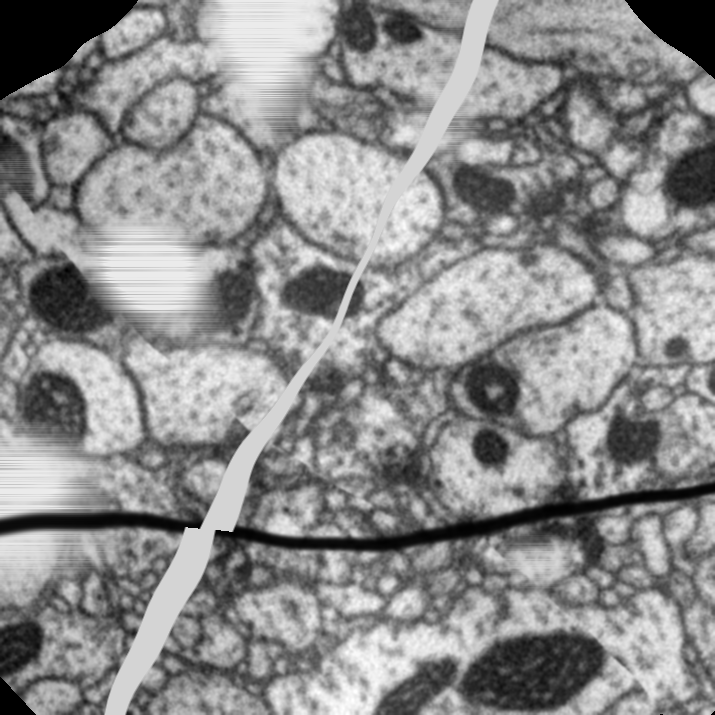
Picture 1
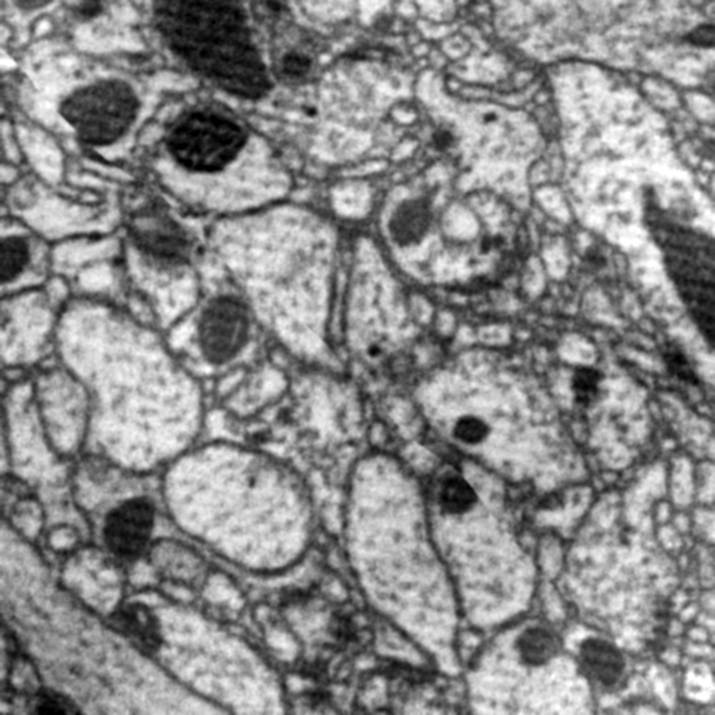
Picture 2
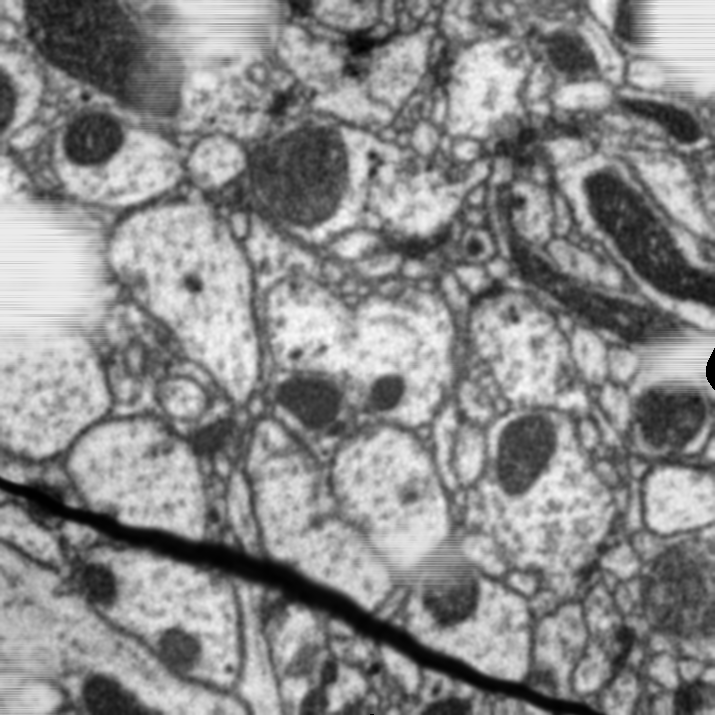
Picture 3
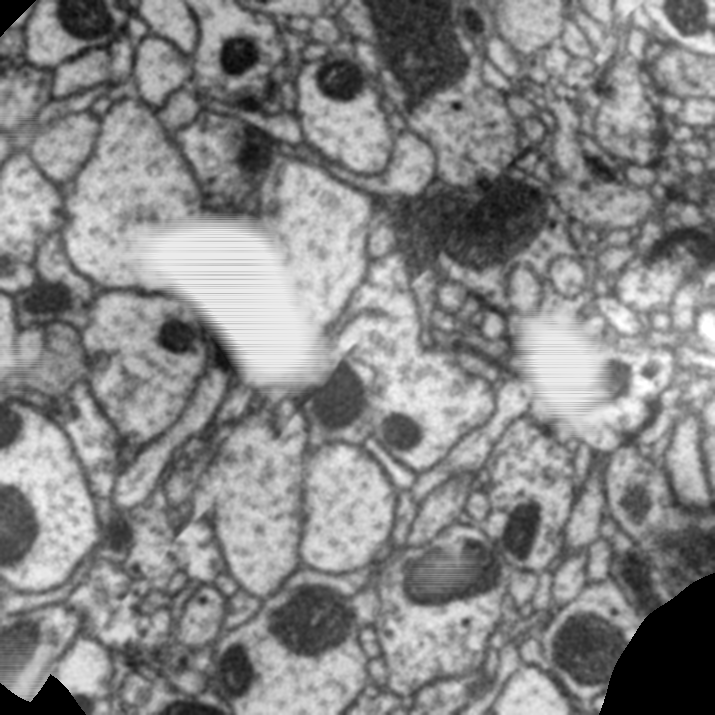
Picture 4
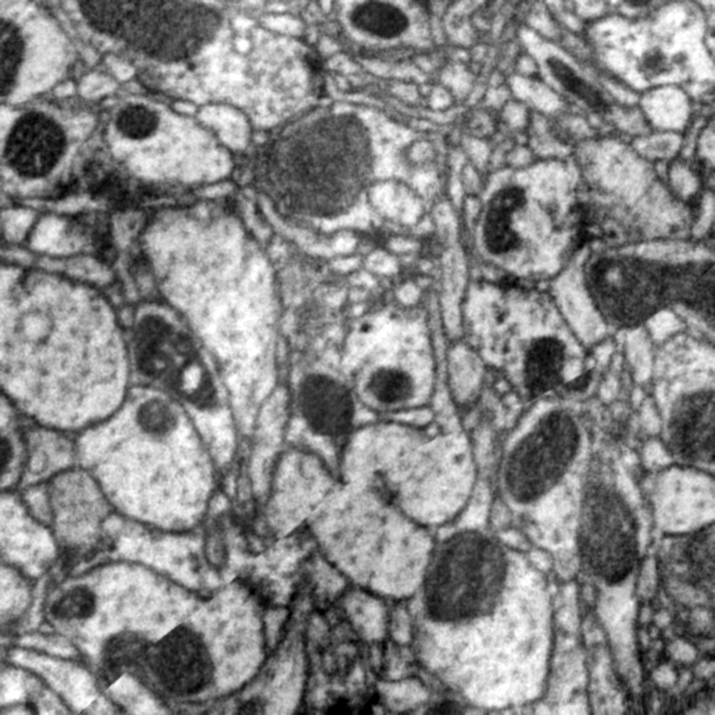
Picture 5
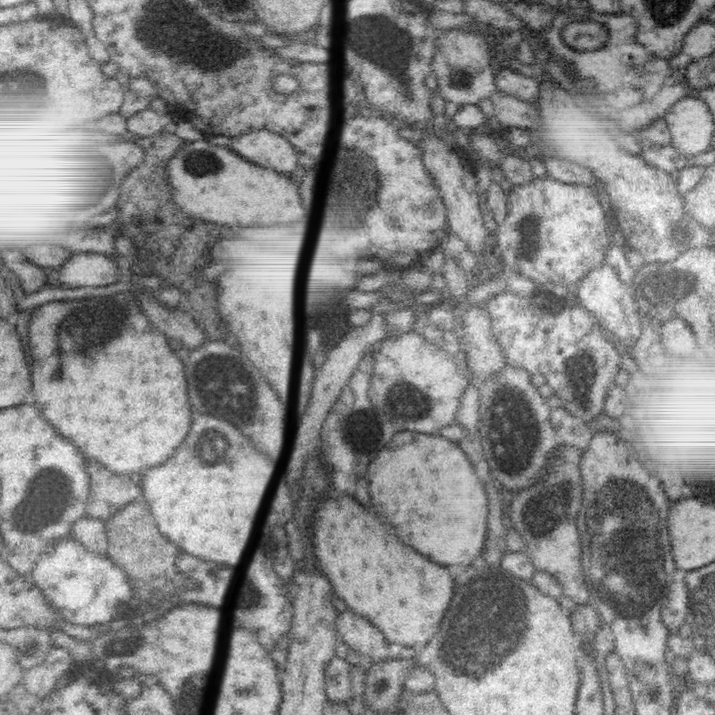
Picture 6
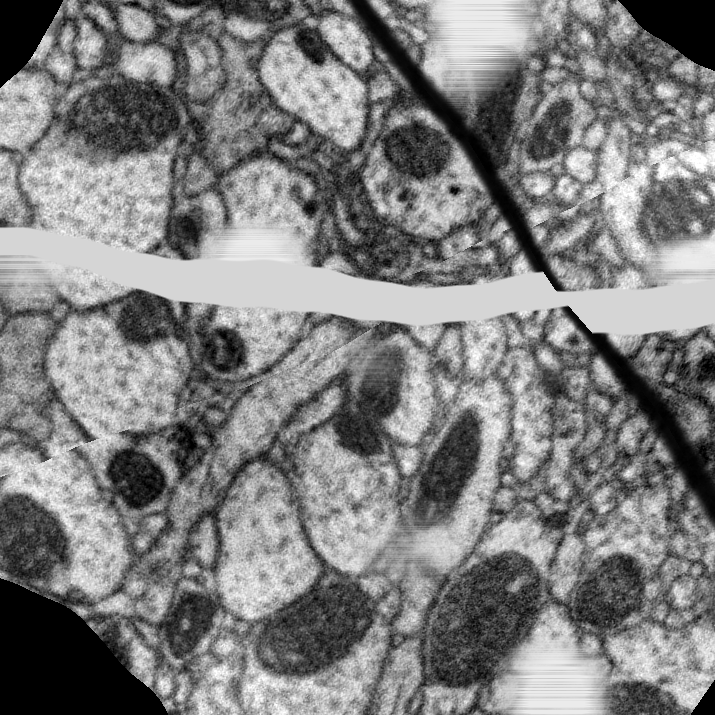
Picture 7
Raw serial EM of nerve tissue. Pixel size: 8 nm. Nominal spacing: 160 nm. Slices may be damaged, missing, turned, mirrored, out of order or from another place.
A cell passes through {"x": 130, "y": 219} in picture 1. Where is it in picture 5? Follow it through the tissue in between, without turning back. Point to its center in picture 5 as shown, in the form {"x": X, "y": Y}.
{"x": 55, "y": 347}

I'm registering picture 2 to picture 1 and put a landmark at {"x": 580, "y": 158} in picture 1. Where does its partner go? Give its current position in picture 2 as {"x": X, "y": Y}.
{"x": 335, "y": 690}

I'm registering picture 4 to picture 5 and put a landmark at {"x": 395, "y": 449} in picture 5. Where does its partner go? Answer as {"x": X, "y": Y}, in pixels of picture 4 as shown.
{"x": 362, "y": 485}

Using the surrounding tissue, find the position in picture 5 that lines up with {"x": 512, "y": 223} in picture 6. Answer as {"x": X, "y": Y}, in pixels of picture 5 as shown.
{"x": 480, "y": 208}

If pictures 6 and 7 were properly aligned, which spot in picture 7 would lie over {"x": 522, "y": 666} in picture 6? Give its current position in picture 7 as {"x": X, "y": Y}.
{"x": 323, "y": 679}

